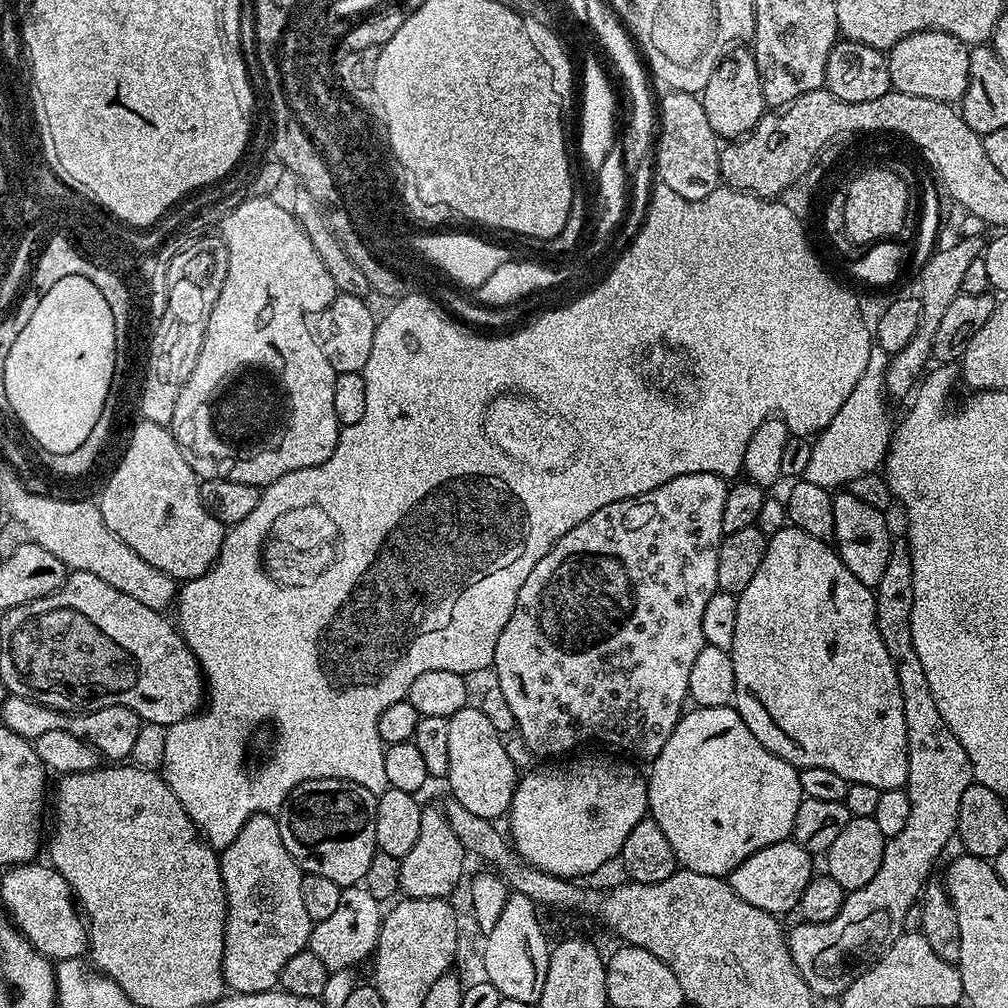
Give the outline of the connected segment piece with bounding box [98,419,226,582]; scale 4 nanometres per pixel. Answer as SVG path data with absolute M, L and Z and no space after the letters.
M141 419L136 425L120 465L113 470L112 477L107 477L103 492L98 496L102 518L106 518L108 529L118 534L118 538L122 538L122 542L126 542L126 546L138 554L138 558L146 558L150 566L162 570L177 582L193 580L209 572L218 558L224 541L225 525L220 524L218 518L211 516L202 506L201 481L186 462L171 431L163 424L146 419Z

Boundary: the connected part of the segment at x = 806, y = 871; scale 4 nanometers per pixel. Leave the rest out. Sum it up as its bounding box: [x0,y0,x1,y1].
[726,838,814,914]

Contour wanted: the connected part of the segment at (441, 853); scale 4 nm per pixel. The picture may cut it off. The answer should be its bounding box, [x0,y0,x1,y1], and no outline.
[399,807,466,898]

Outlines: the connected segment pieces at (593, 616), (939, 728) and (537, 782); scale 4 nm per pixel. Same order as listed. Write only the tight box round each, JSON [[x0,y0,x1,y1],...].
[[492,472,728,758],[787,540,973,998],[506,756,649,878]]

